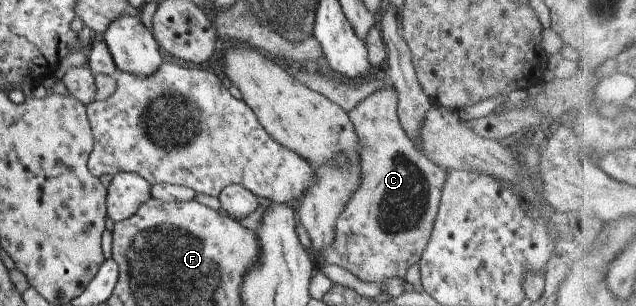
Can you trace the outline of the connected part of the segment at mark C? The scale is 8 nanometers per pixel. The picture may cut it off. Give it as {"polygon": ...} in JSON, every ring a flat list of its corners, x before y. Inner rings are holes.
{"polygon":[[385,79,385,84,348,111,358,139,360,184,337,216,334,240,316,257,317,262,338,265,361,281,376,284,387,277,403,278,407,269,418,263,436,220,439,196,446,178,445,171,417,151,405,135,396,112,397,104,395,88]]}

